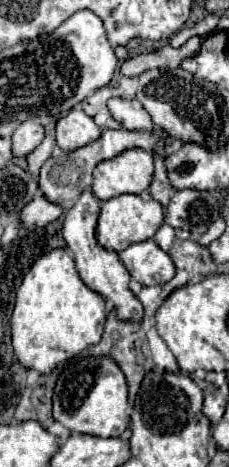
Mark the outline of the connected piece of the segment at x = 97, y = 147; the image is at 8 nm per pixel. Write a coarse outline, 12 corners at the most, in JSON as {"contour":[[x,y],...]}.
{"contour":[[104,130],[102,138],[50,158],[40,170],[48,200],[70,208],[92,186],[92,170],[168,136]]}

